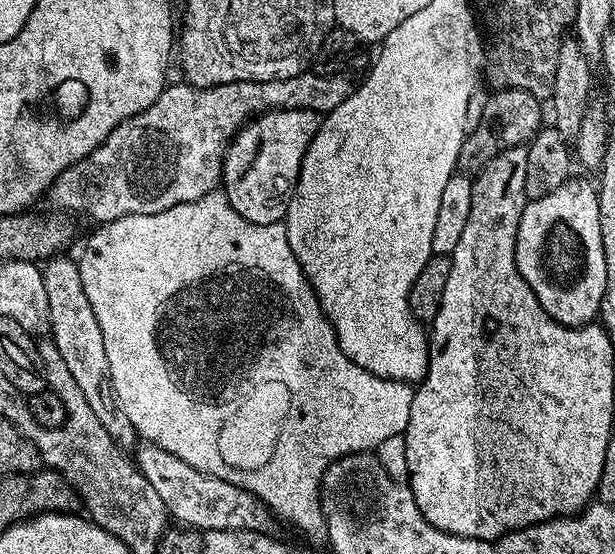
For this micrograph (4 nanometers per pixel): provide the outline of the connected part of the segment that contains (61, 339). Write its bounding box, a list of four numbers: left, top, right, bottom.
[41,256,138,451]

